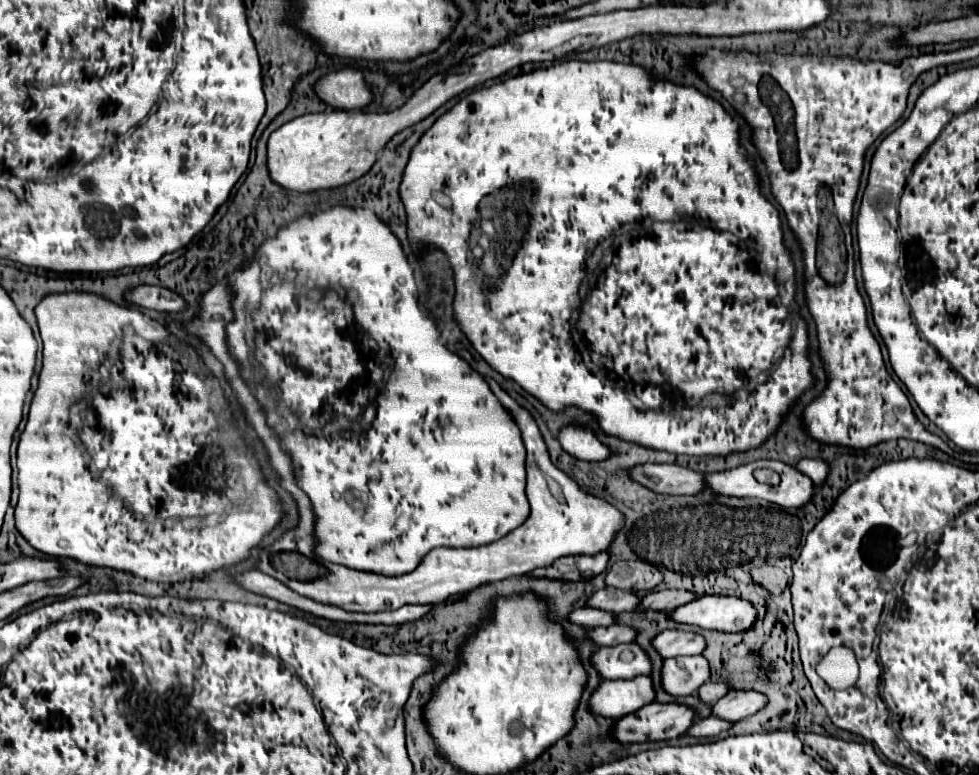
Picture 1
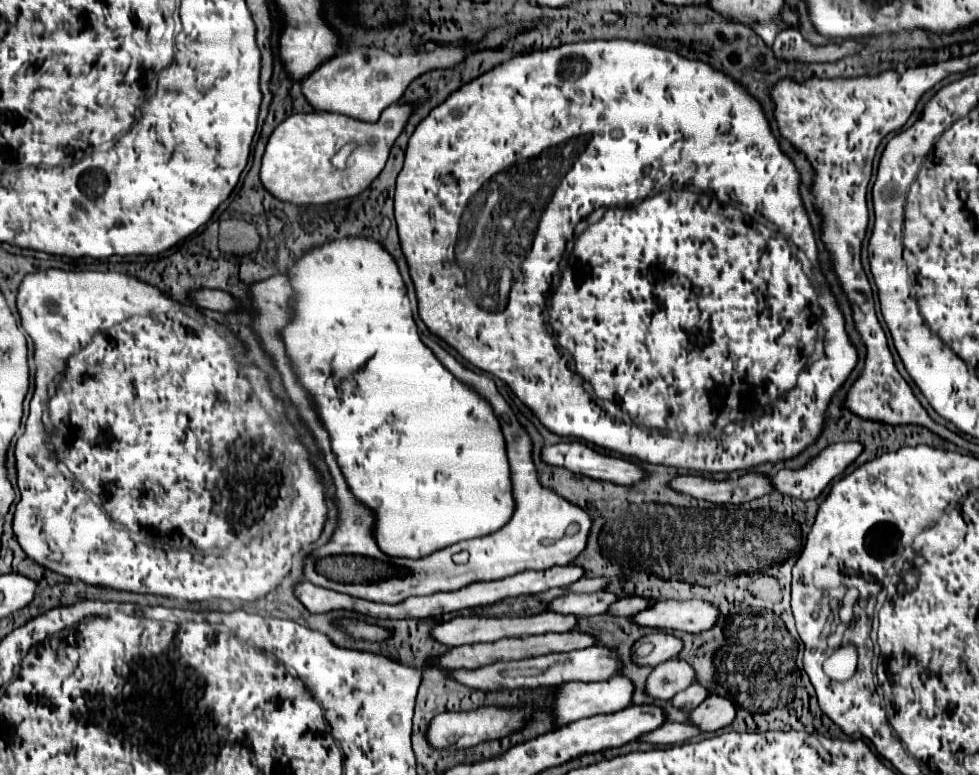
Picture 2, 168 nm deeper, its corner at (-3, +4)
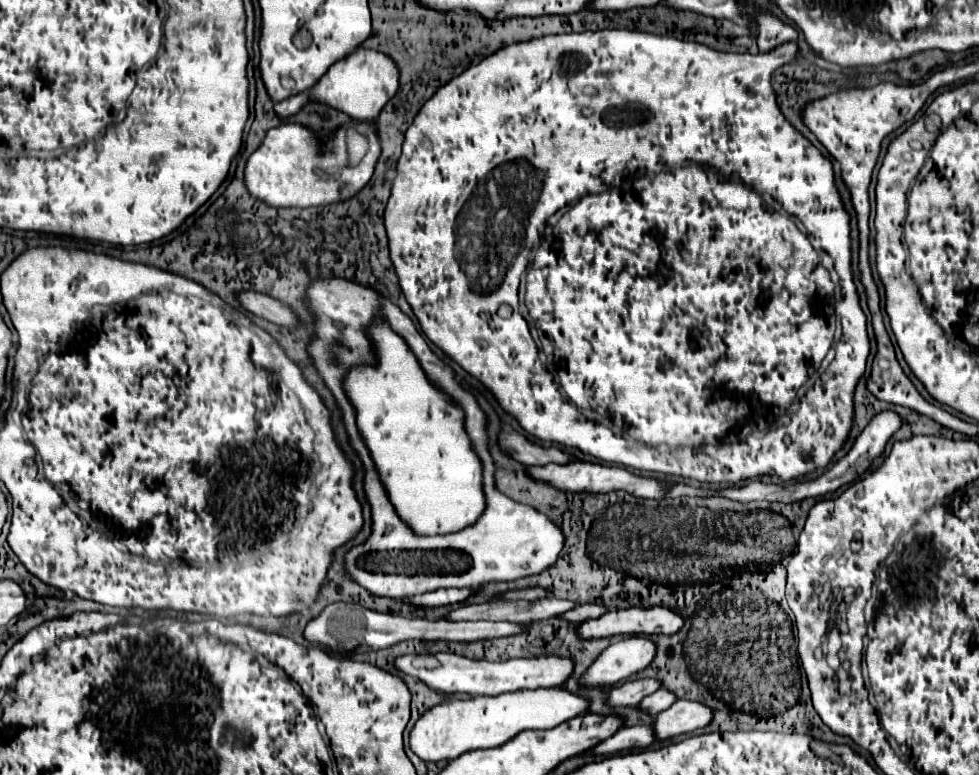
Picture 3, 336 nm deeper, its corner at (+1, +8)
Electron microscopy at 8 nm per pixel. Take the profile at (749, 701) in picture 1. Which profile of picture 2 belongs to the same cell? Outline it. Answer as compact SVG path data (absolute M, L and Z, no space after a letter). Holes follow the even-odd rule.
M708 696L698 708L690 712L690 722L698 724L702 732L714 732L728 726L736 716L736 706L724 696Z

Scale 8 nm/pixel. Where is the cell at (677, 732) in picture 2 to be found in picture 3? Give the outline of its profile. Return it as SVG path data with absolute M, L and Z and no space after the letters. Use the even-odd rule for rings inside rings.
M650 726L620 728L614 736L596 744L596 748L590 748L588 752L584 752L584 756L610 756L622 750L644 750L644 748L650 748L652 744L656 744L656 738Z

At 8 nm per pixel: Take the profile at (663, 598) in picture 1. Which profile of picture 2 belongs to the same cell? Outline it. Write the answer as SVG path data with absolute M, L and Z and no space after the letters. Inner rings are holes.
M622 596L618 602L610 606L610 614L614 616L636 616L636 612L642 612L644 608L652 608L656 600L642 598L642 596Z

